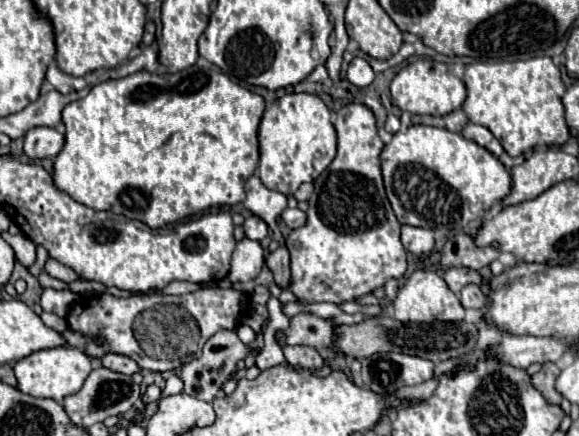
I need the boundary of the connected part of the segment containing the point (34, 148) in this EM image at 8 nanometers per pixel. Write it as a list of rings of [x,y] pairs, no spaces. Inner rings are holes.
[[[36,126],[24,136],[24,154],[30,160],[54,158],[64,146],[64,136],[58,130],[50,130],[48,126]]]

